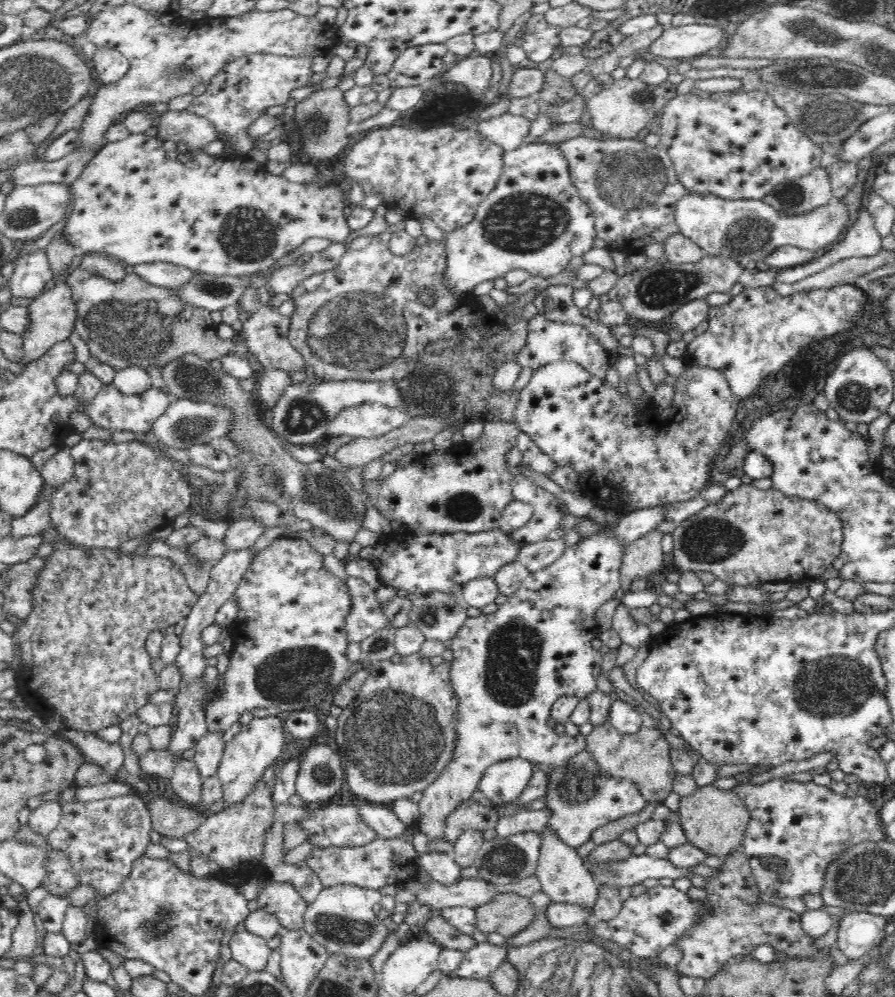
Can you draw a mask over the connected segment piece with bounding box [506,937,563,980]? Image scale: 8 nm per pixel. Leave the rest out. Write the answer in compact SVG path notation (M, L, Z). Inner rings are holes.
M546 937L531 942L530 944L523 944L522 946L517 946L508 950L506 961L510 961L510 964L516 967L520 978L523 980L526 976L526 971L533 960L540 958L540 956L547 952L556 950L561 943L563 943L562 940L558 938L552 939L550 937Z

